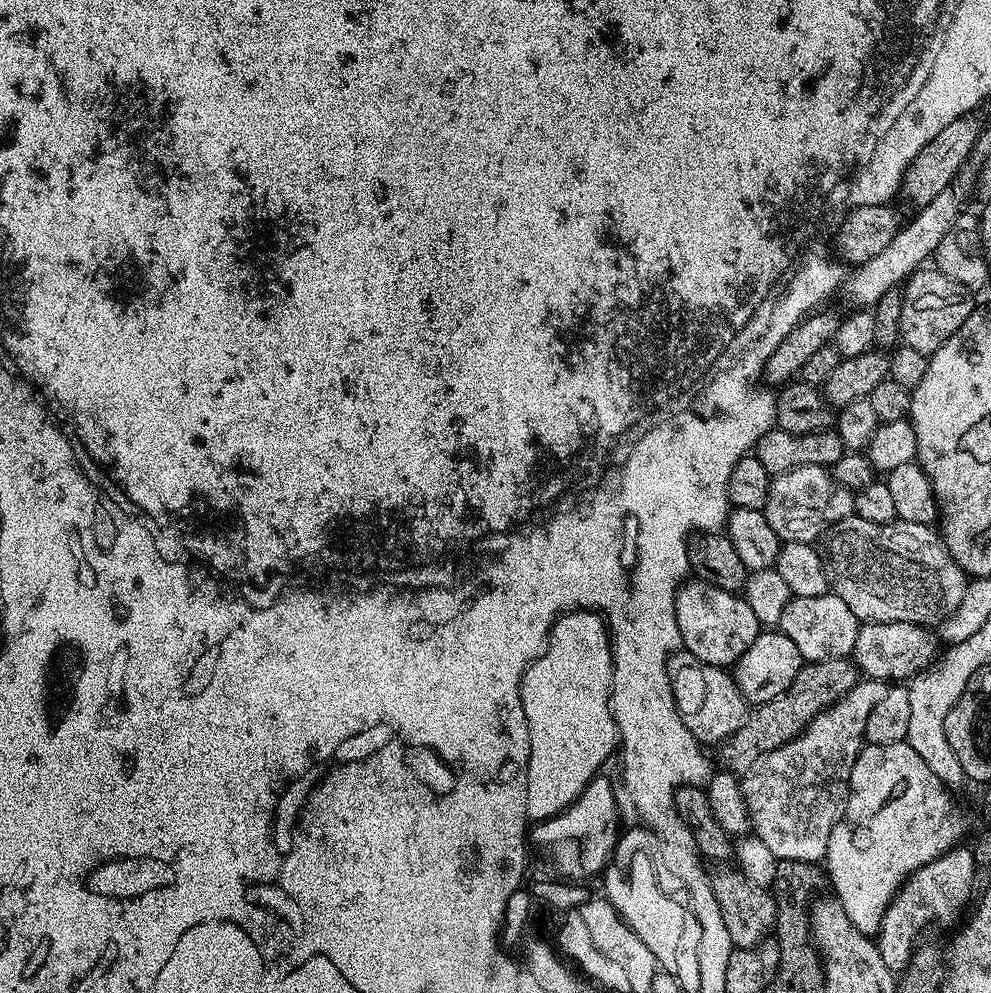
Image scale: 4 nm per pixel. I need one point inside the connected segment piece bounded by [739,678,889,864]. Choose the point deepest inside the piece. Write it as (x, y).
(795, 794)

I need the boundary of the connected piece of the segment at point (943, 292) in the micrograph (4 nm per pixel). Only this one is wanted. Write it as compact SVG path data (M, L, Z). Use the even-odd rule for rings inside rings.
M924 266L908 277L902 288L902 318L900 319L900 340L907 347L925 354L931 354L950 338L970 318L974 310L973 293L966 286L946 278L946 274L936 271L935 267Z

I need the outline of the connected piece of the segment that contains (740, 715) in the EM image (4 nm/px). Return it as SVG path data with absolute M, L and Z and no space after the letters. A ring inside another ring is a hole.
M677 650L668 658L668 677L670 678L670 690L674 694L674 702L678 706L682 722L686 722L686 730L690 730L690 734L694 734L694 738L702 746L709 746L708 744L719 746L744 725L750 712L749 705L738 690L735 679L725 669L710 666L706 662L694 658L694 654Z

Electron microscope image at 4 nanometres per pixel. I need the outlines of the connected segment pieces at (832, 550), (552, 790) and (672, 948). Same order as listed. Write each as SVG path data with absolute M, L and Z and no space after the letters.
M855 514L842 518L832 528L828 529L822 537L822 555L824 558L824 569L828 575L828 583L831 591L838 597L842 598L842 602L846 602L846 606L850 606L850 614L854 614L857 620L873 624L874 622L910 622L911 624L922 624L925 626L939 626L948 619L950 614L954 614L954 610L958 608L962 602L962 598L968 589L969 577L965 576L964 571L958 566L958 562L954 562L954 558L950 554L950 550L944 545L944 537L939 531L935 532L932 524L919 524L918 522L906 522L899 518L879 524L878 522L866 522L866 518Z
M582 608L582 610L578 610L578 612L572 612L572 614L566 614L566 616L558 616L556 618L556 622L552 620L552 626L556 628L556 632L554 632L554 638L552 638L552 646L550 646L550 652L528 672L528 676L526 676L526 682L524 682L524 702L526 702L526 724L530 726L530 752L532 752L532 766L530 766L530 788L526 792L526 802L528 806L530 806L530 812L532 814L536 814L536 816L552 816L552 820L558 820L558 818L562 818L564 814L566 814L566 810L568 810L568 806L570 806L570 802L574 802L578 800L578 792L582 791L582 786L586 786L586 780L598 770L598 766L600 766L600 762L604 760L604 756L606 756L606 752L612 748L612 742L614 742L614 726L612 726L612 722L610 722L610 718L608 718L608 708L606 708L606 696L608 696L608 680L610 680L610 660L616 660L616 632L612 632L612 616L608 616L608 612L588 612L588 608Z
M643 866L636 867L629 874L608 871L602 878L602 884L604 884L603 895L613 904L614 910L623 923L646 944L647 949L654 954L657 965L665 973L673 973L674 957L686 915L685 905L683 908L674 897L667 896L664 893L665 885L658 882L657 876Z

